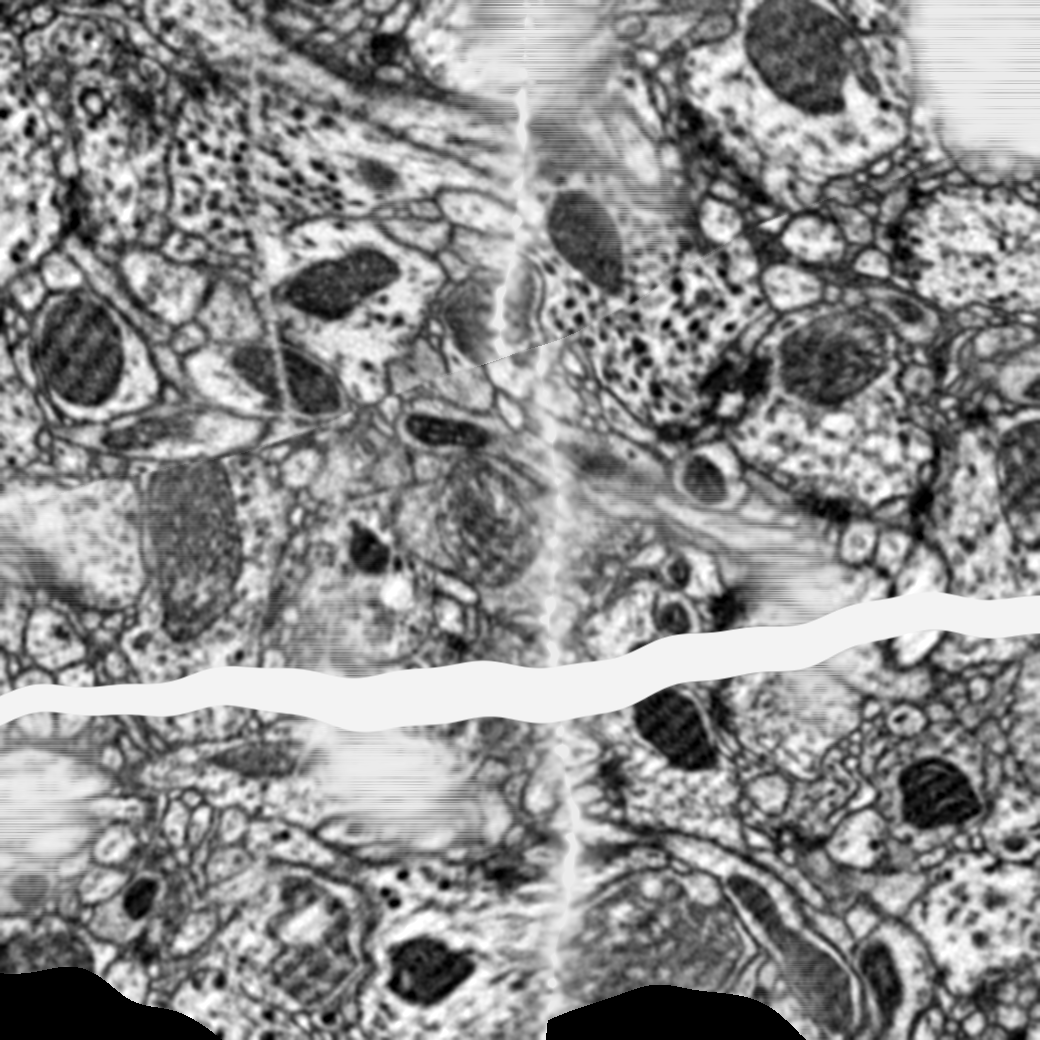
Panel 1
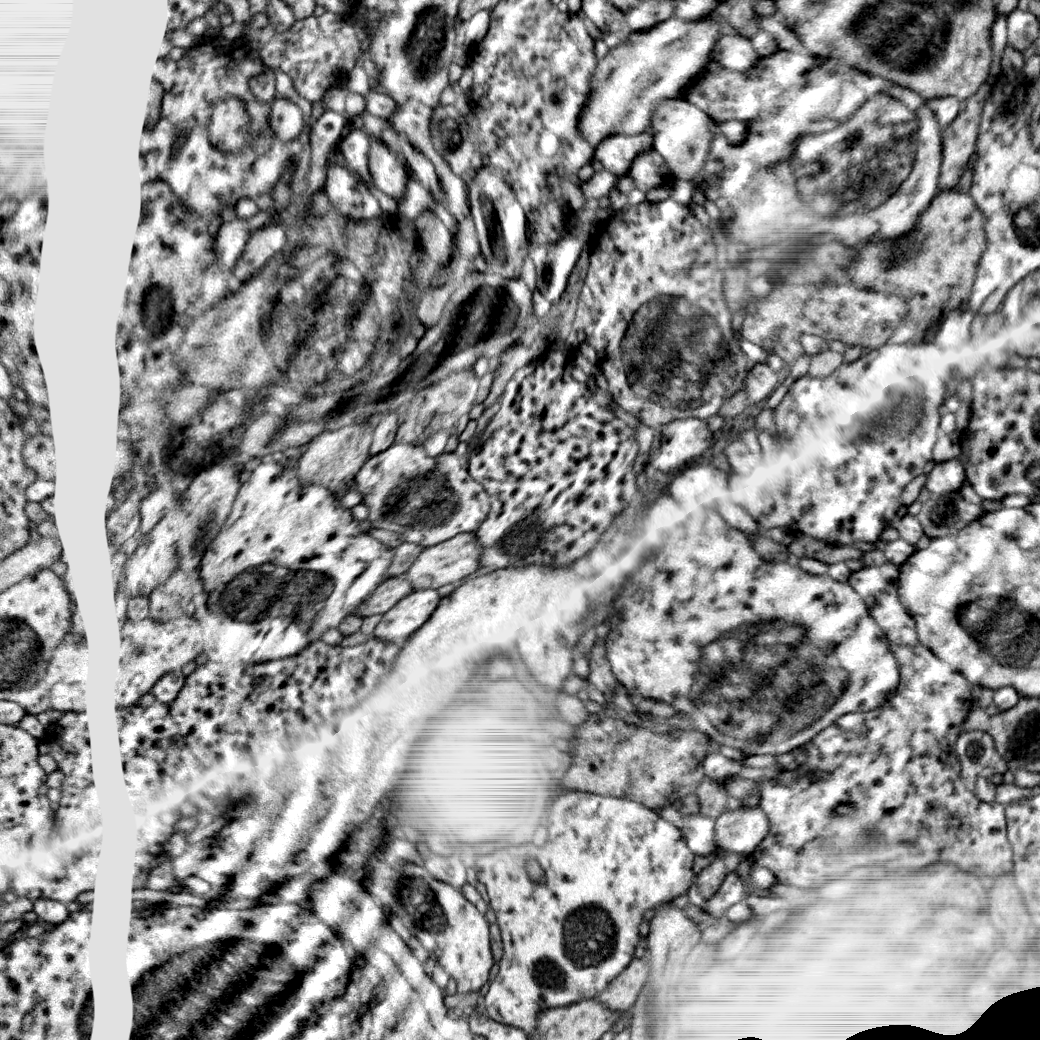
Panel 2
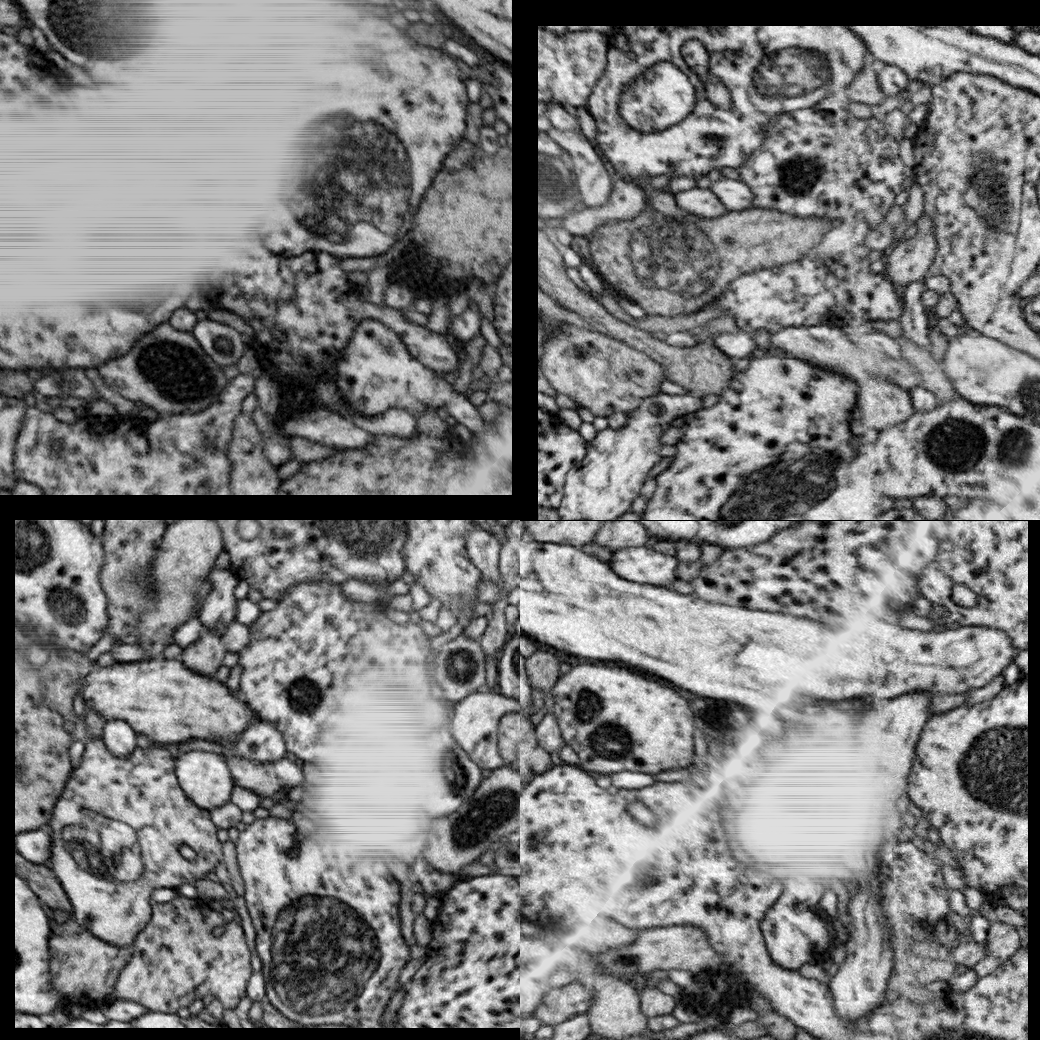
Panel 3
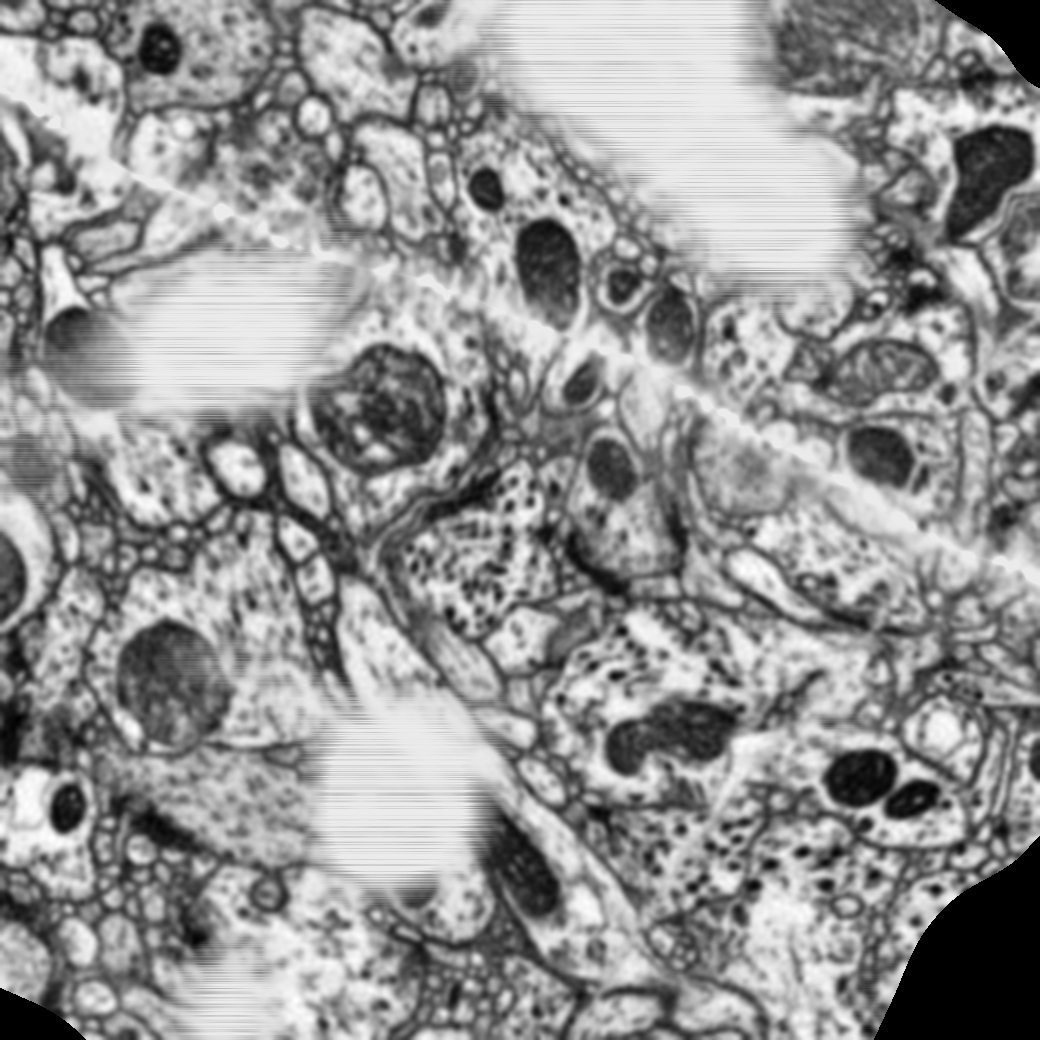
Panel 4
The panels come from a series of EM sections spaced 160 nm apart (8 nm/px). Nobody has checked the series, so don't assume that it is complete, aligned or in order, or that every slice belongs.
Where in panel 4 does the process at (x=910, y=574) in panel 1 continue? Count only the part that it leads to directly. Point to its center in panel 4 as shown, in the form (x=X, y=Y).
(x=362, y=202)

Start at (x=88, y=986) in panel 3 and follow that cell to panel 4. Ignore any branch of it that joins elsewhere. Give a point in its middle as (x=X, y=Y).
(x=95, y=243)

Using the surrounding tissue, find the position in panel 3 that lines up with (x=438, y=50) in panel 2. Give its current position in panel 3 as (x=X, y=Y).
(x=431, y=587)

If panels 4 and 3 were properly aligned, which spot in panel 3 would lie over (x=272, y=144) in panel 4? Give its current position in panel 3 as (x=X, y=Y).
(x=116, y=798)

